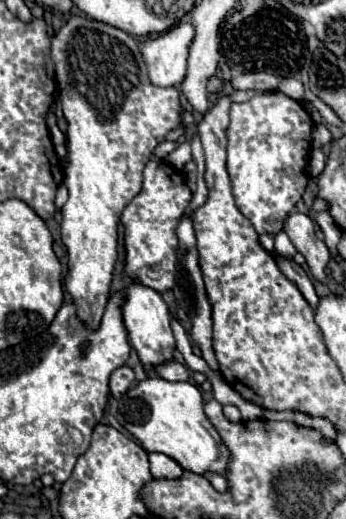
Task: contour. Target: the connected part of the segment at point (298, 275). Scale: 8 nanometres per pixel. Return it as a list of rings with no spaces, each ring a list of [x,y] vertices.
[[[277,258],[277,264],[279,264],[279,270],[301,290],[303,298],[305,298],[305,300],[309,302],[309,306],[315,310],[317,304],[319,304],[319,296],[317,296],[313,284],[311,284],[309,276],[305,274],[305,270],[303,270],[301,266],[297,266],[295,262],[285,260],[285,258]]]

